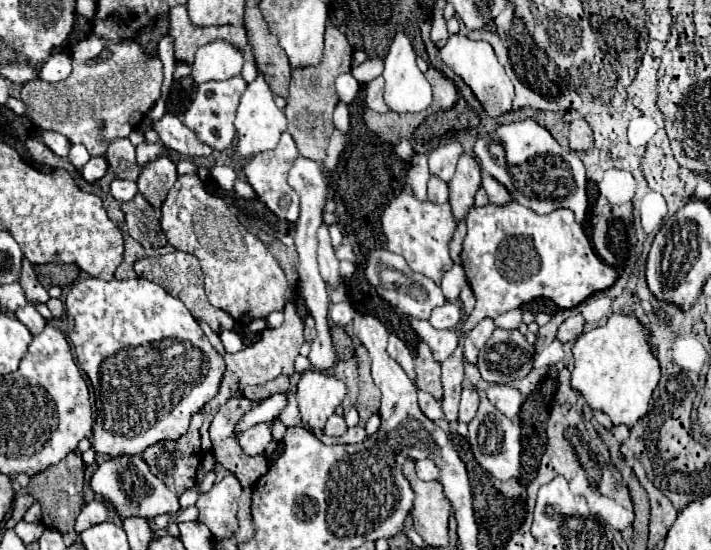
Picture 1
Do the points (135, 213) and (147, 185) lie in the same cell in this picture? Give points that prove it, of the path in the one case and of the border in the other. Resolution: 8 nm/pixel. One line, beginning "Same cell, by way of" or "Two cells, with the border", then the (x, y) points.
Two cells, with the border (138, 193), (142, 194), (142, 196), (144, 196), (144, 198), (146, 198), (146, 200), (148, 200), (148, 202), (159, 211)

